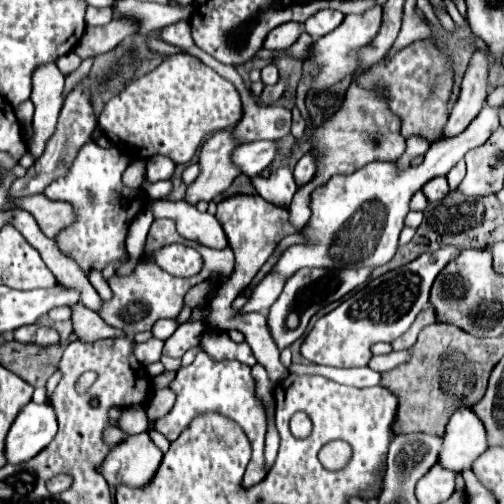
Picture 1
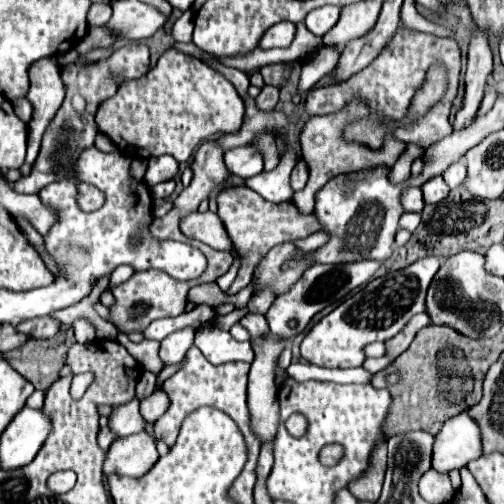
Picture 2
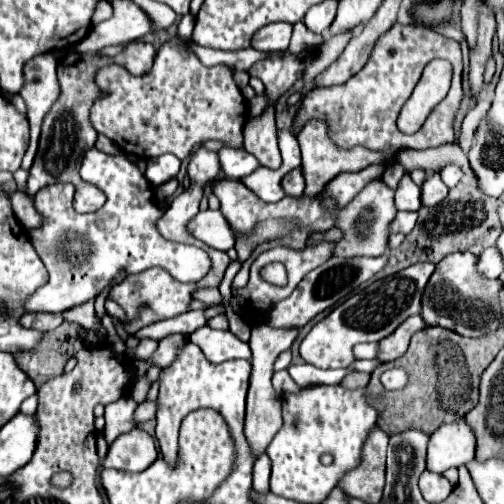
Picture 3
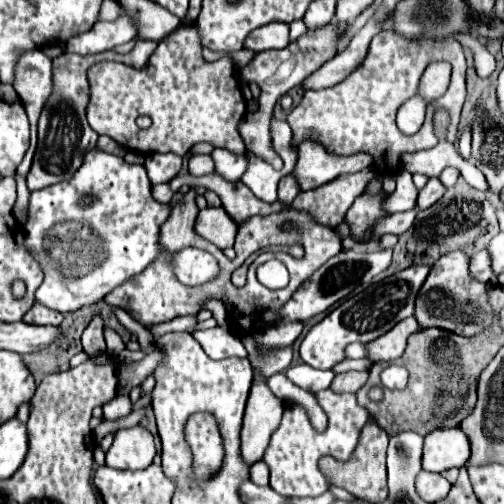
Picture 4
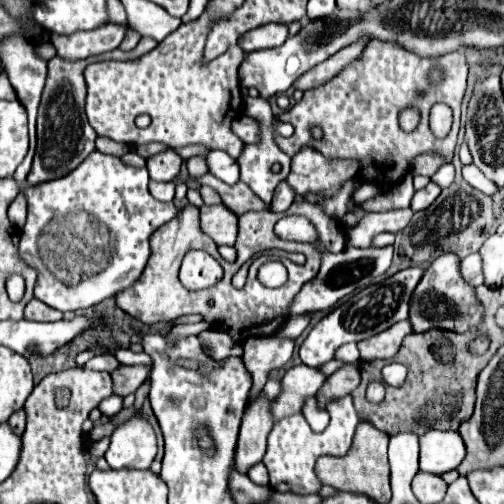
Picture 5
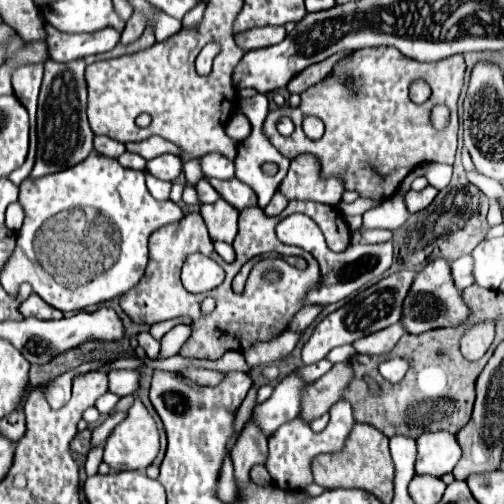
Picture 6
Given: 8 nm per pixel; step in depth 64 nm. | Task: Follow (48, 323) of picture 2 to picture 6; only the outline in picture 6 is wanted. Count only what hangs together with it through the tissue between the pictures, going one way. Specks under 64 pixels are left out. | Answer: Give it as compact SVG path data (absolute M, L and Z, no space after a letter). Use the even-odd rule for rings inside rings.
M32 294L28 300L22 302L20 312L22 312L22 316L26 316L26 318L32 316L32 318L38 318L38 320L58 320L58 318L64 316L60 310L48 306L48 304L46 304L40 296L36 296L36 294Z

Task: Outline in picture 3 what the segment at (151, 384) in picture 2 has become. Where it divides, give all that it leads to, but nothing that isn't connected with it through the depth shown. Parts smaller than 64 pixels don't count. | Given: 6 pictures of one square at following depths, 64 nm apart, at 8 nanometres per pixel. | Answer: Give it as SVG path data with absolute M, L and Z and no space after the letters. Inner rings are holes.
M144 374L144 376L140 376L140 378L134 382L134 386L132 386L132 390L130 390L130 396L132 396L136 402L144 402L146 396L148 396L148 390L150 390L150 380L148 380L148 376Z

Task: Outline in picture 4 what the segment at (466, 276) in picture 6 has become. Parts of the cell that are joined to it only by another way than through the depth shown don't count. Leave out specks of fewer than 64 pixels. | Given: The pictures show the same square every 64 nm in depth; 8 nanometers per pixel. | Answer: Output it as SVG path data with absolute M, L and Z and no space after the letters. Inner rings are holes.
M482 250L472 256L470 272L482 282L488 282L492 278L492 260L488 260L488 250Z

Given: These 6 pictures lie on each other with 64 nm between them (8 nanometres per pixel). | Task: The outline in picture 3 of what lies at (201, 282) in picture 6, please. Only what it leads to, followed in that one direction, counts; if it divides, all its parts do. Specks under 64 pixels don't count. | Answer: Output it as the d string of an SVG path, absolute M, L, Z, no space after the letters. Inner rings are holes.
M90 148L82 160L80 176L106 194L106 204L92 214L80 214L74 210L72 184L52 184L34 196L36 210L44 216L44 224L38 230L30 230L30 242L44 260L50 280L24 302L24 312L58 314L78 306L98 296L124 268L128 274L138 274L152 266L160 266L178 282L198 282L206 276L210 270L210 258L204 250L170 242L160 236L156 230L156 220L162 216L162 212L158 208L154 190L144 174L126 156L110 156ZM68 236L84 236L84 248L88 248L88 256L84 256L80 264L72 264Z

